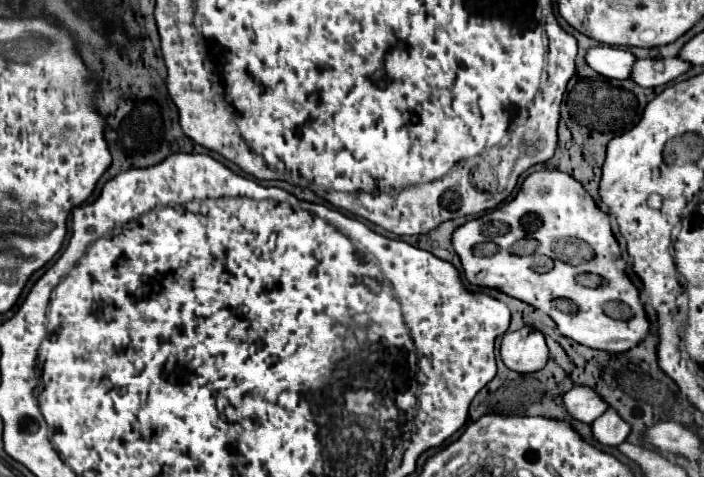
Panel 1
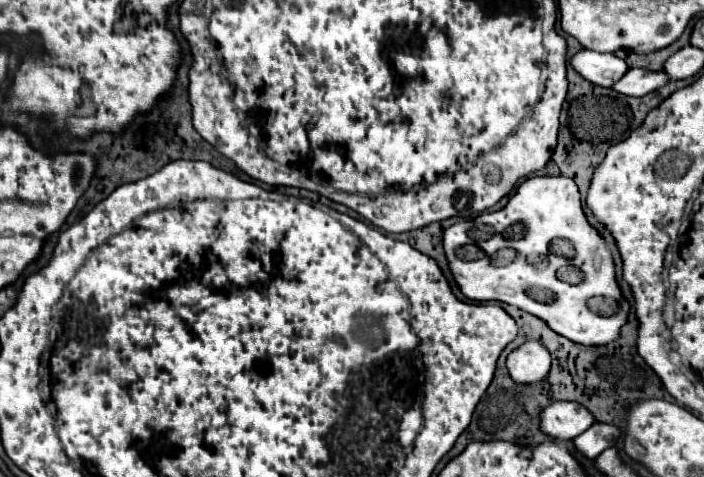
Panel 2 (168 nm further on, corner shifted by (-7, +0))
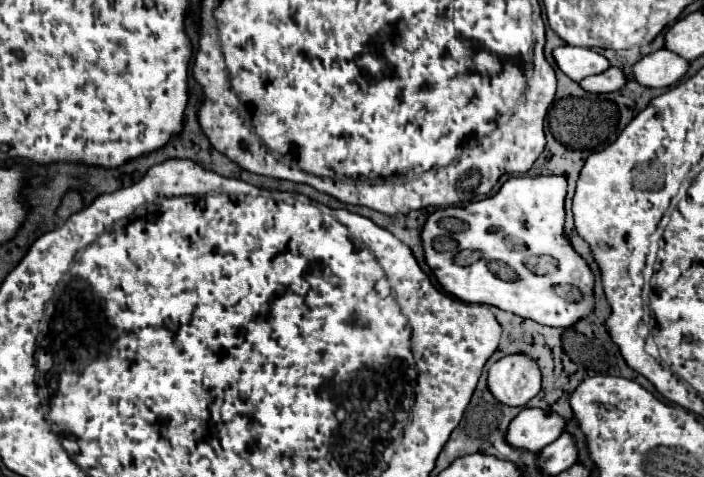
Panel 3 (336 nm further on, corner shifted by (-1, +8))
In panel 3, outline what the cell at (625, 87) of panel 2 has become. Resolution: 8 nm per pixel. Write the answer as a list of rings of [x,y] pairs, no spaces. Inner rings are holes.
[[[607,68],[601,74],[595,76],[587,76],[581,82],[581,88],[585,92],[593,92],[593,94],[605,94],[605,92],[615,92],[625,84],[625,76],[621,70],[617,68]]]

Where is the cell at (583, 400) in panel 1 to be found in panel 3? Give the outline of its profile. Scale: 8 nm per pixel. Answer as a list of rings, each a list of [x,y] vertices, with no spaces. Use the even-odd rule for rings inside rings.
[[[523,408],[511,420],[505,438],[515,448],[537,454],[561,436],[563,426],[565,420],[555,412],[545,412],[541,408]]]

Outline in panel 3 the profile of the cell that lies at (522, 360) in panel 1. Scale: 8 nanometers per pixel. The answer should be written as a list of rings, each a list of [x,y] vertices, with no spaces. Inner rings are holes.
[[[511,354],[489,368],[489,392],[505,406],[525,406],[541,390],[541,372],[525,354]]]

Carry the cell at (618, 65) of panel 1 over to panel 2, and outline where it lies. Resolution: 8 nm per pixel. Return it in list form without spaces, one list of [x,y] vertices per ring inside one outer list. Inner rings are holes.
[[[581,50],[571,58],[573,68],[589,82],[599,86],[613,86],[629,70],[627,62],[609,52]]]

